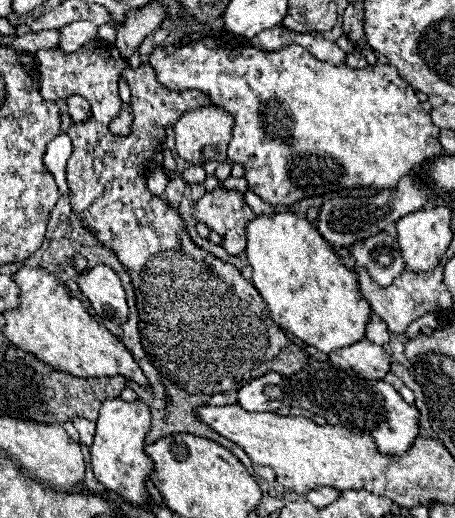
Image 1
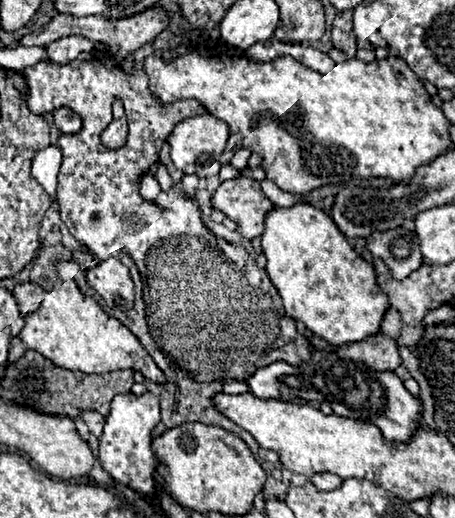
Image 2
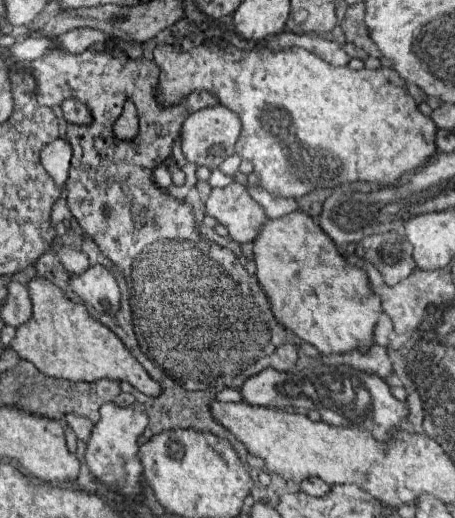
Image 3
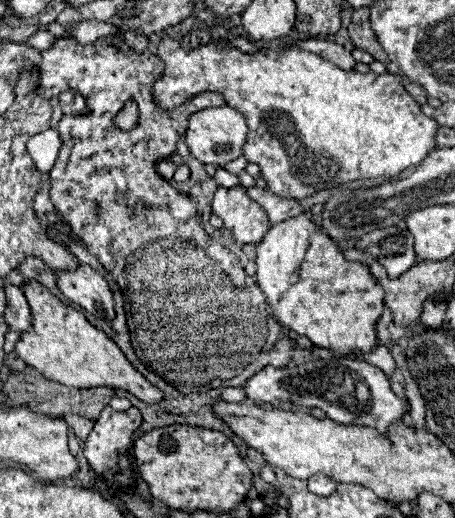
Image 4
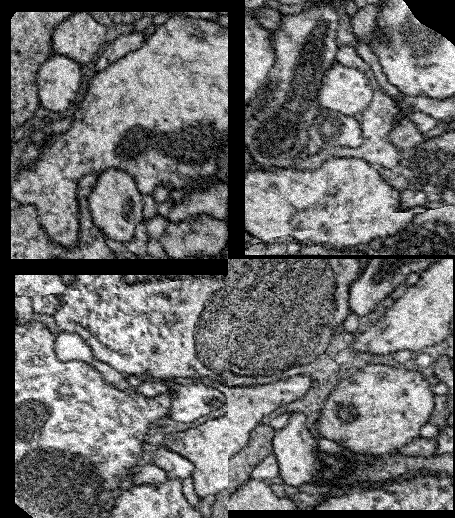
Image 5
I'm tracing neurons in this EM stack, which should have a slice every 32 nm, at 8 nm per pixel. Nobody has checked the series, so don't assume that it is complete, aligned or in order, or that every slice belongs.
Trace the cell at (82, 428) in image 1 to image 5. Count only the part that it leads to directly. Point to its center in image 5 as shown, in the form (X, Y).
(268, 467)

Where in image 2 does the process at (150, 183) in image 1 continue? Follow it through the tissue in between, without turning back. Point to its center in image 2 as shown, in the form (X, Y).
(150, 189)

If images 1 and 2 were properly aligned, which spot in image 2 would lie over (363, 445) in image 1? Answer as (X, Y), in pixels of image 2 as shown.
(367, 436)

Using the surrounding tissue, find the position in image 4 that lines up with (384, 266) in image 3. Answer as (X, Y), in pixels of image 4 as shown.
(384, 261)

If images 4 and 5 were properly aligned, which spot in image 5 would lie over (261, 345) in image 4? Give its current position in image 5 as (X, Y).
(332, 274)

